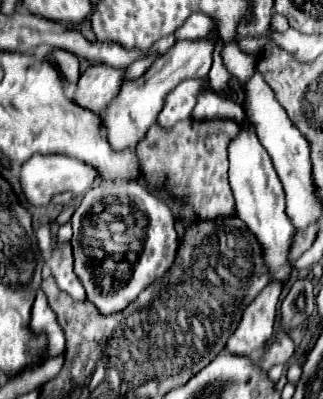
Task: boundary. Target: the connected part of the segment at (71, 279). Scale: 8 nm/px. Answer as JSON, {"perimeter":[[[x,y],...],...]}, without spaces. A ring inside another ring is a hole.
{"perimeter":[[[52,220],[50,222],[50,232],[52,232],[52,238],[54,238],[54,252],[48,260],[52,276],[56,278],[56,284],[62,292],[68,292],[74,300],[86,300],[84,286],[82,286],[80,278],[74,274],[72,246],[70,246],[70,242],[56,244],[56,228],[58,228],[58,224]]]}

